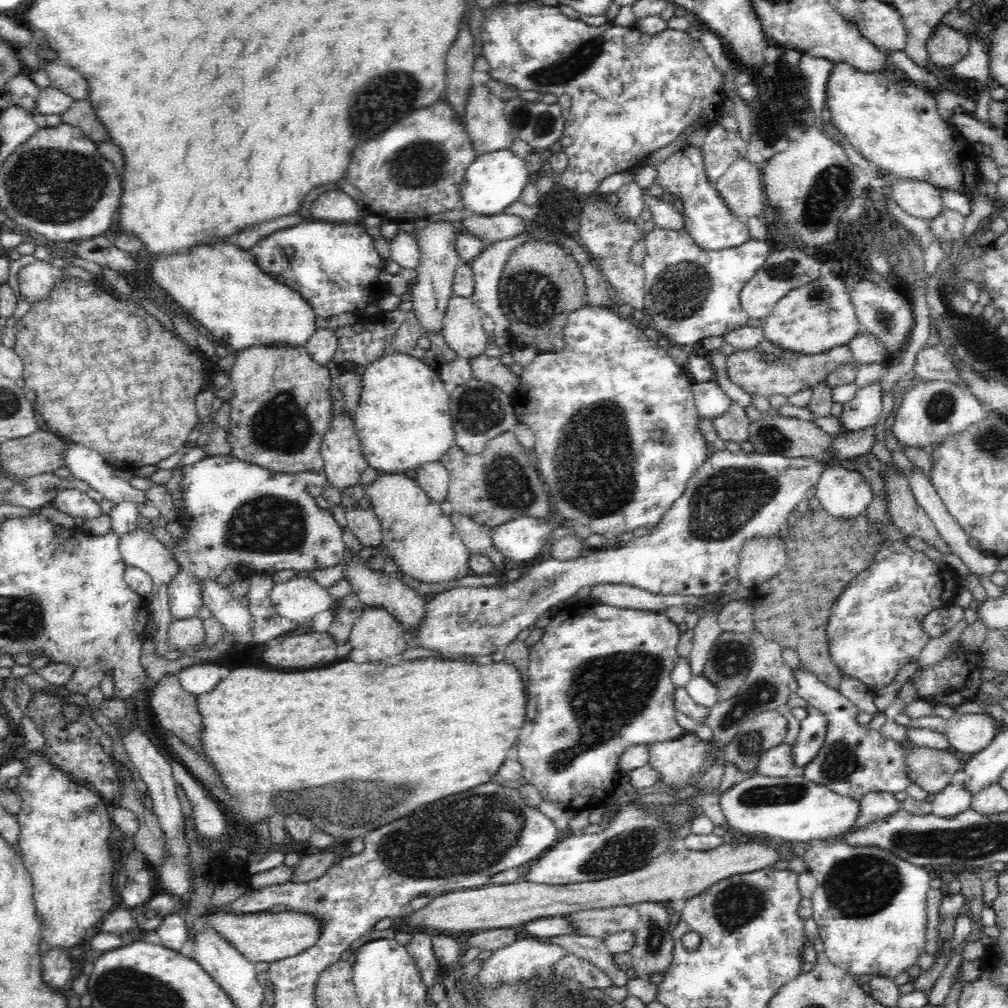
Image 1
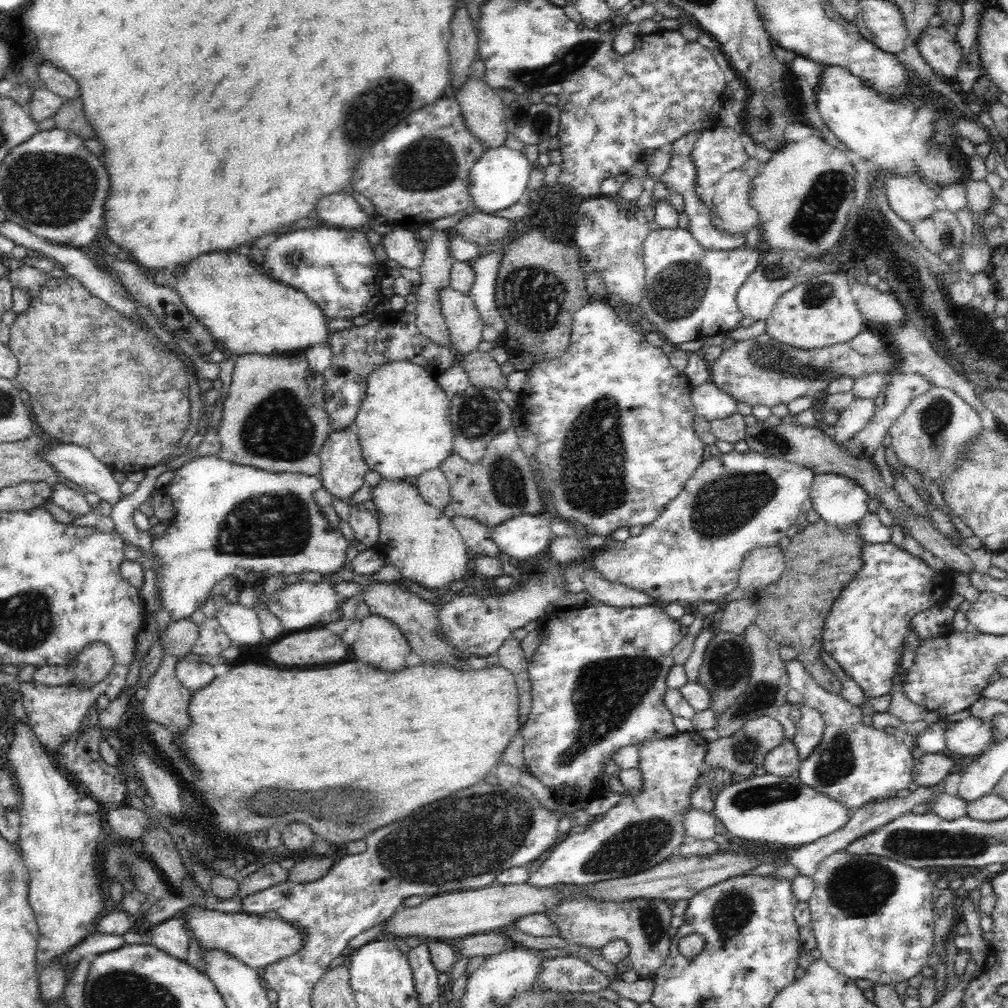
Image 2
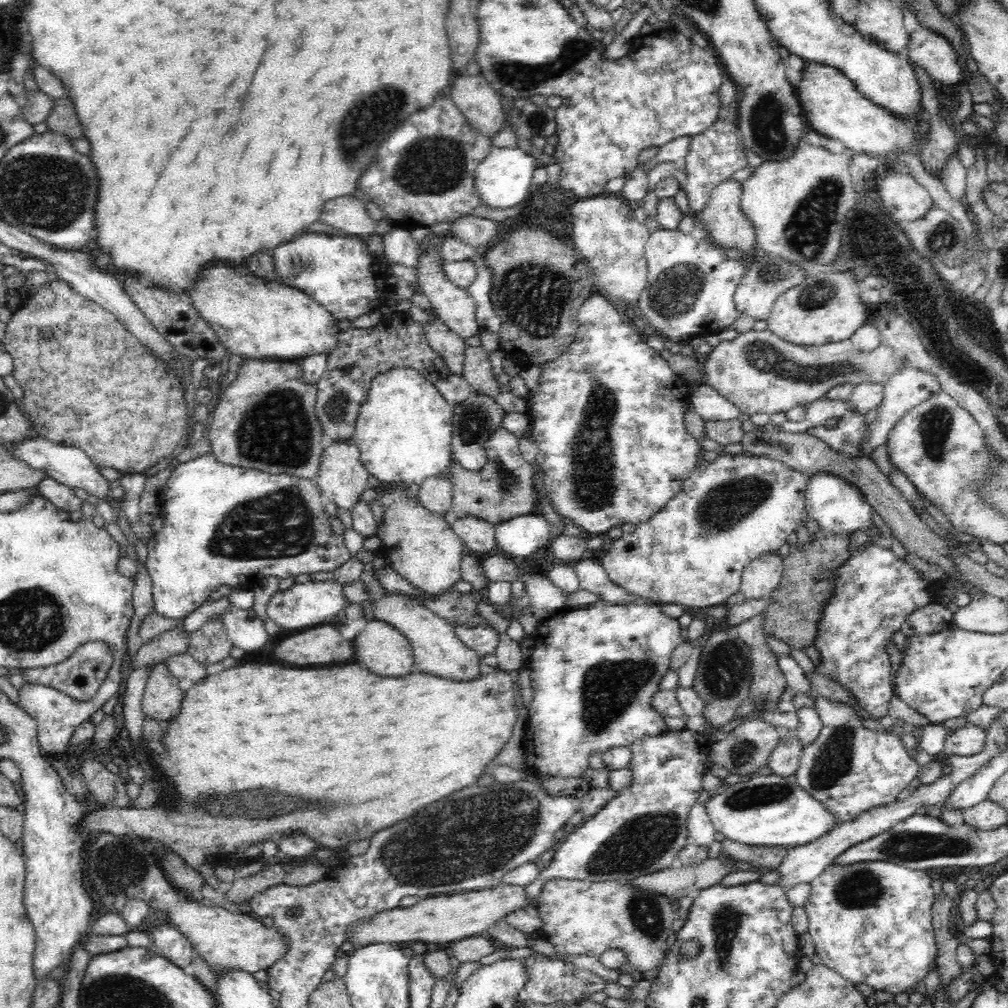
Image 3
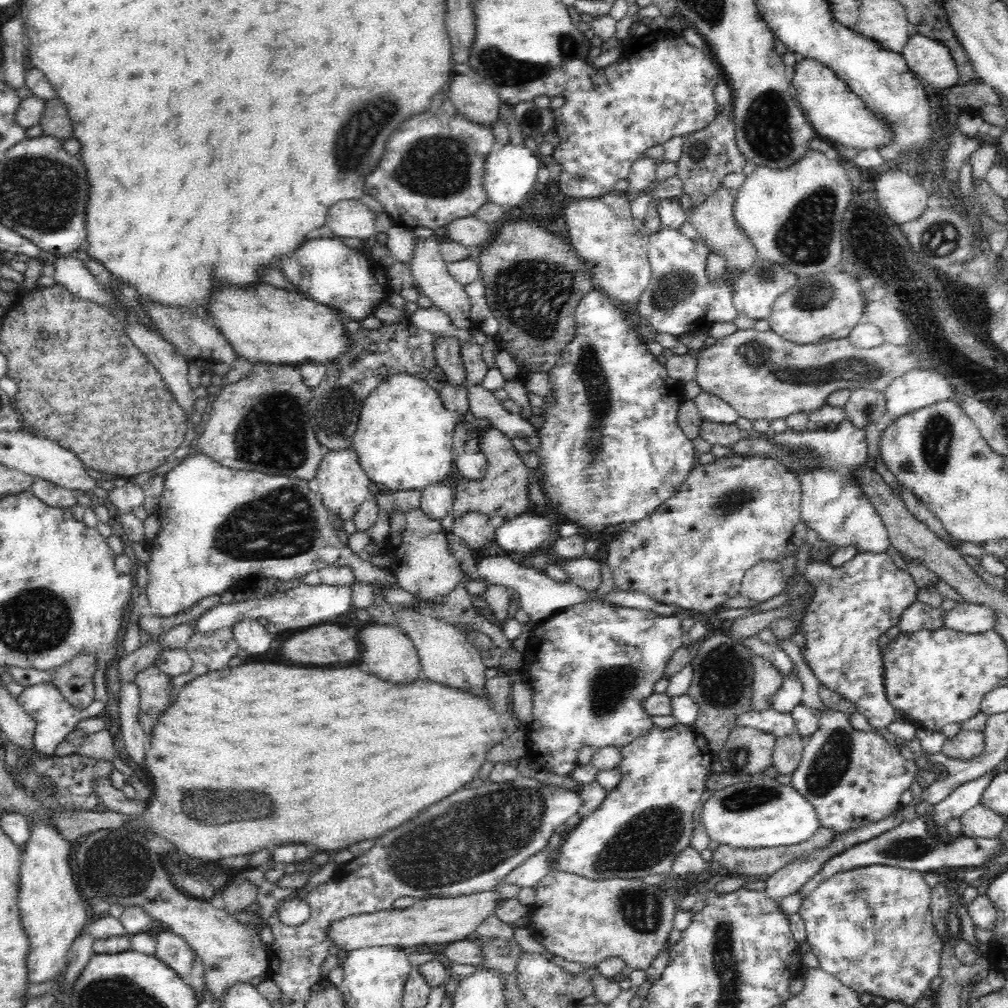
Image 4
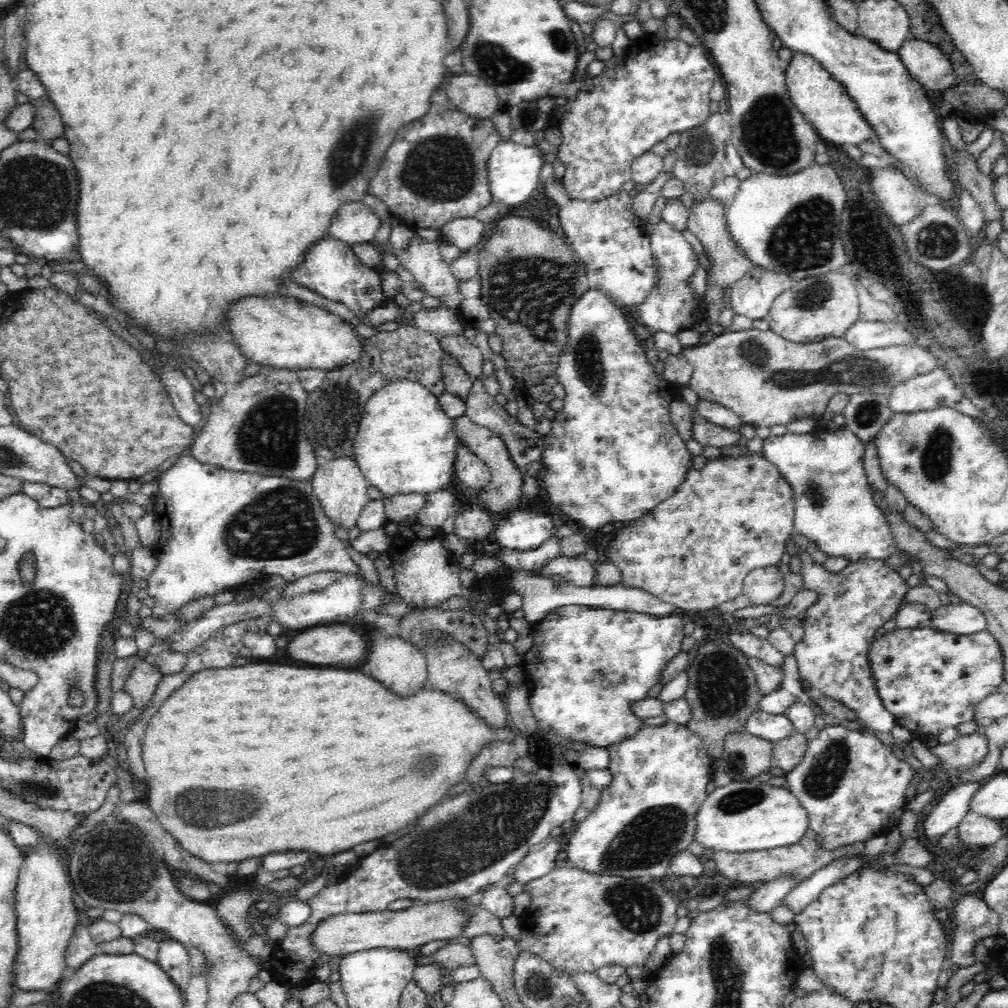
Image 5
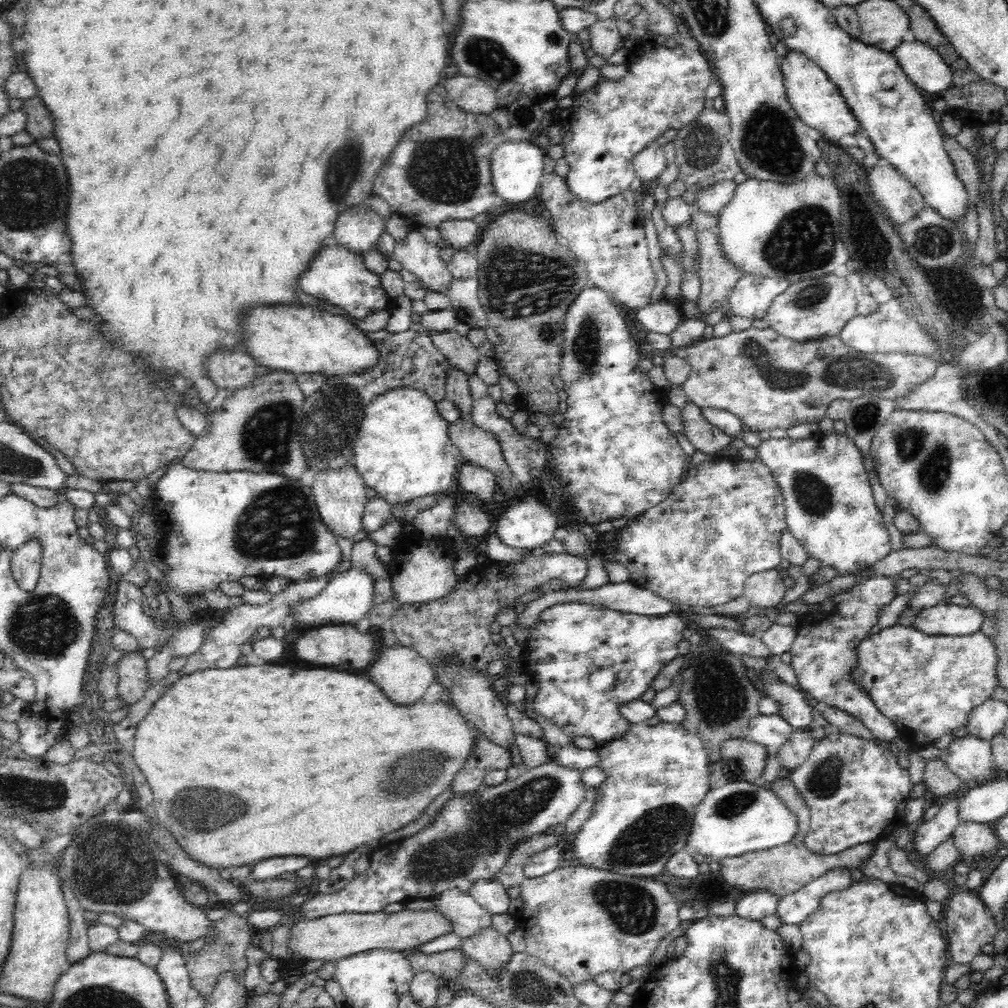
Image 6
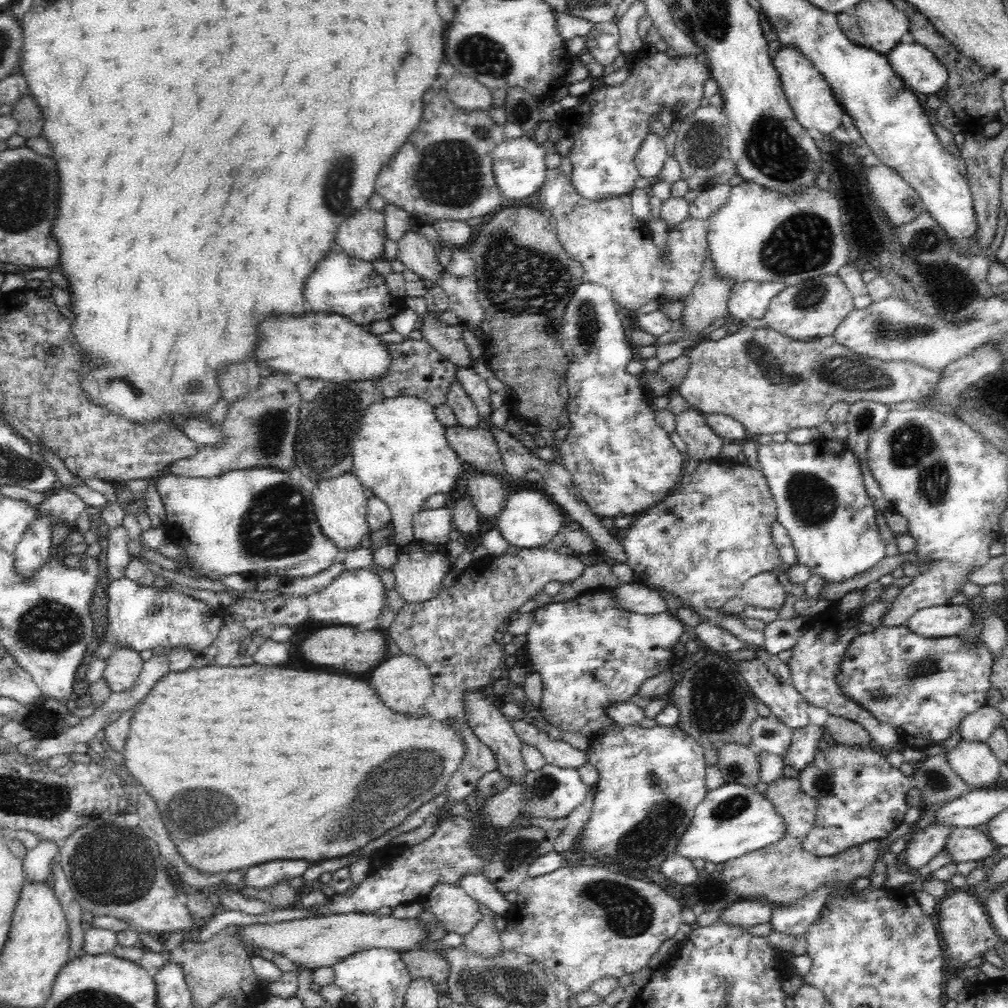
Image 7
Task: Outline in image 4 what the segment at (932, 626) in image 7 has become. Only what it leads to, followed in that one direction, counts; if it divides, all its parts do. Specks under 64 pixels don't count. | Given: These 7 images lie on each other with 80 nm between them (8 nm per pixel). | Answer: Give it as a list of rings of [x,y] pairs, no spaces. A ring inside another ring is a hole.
[[[957,603],[951,610],[943,612],[943,627],[951,628],[964,634],[978,634],[992,630],[996,621],[994,611],[983,604]]]

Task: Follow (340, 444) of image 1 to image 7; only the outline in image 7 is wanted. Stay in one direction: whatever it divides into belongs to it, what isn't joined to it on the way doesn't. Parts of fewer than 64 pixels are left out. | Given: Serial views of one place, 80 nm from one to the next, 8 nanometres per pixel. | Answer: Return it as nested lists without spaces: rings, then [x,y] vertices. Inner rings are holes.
[[[343,472],[340,475],[320,478],[314,486],[311,502],[314,502],[314,512],[326,538],[332,539],[340,551],[360,546],[360,540],[366,534],[371,534],[366,520],[367,499],[364,496],[364,487],[352,473]]]

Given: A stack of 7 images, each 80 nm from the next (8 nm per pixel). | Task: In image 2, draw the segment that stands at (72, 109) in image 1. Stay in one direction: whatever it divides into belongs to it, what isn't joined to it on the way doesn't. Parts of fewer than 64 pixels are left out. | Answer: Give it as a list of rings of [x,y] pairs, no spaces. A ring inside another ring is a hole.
[[[79,97],[65,99],[56,114],[53,114],[54,126],[62,130],[73,131],[80,138],[95,138],[95,130],[88,124],[83,111],[83,104]]]

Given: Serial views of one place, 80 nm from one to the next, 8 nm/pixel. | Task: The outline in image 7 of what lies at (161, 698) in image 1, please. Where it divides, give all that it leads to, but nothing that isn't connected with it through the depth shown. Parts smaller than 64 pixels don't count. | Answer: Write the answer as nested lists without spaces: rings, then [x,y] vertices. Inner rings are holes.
[[[118,648],[105,661],[102,678],[108,683],[112,693],[128,690],[139,677],[144,662],[139,652],[124,648]]]

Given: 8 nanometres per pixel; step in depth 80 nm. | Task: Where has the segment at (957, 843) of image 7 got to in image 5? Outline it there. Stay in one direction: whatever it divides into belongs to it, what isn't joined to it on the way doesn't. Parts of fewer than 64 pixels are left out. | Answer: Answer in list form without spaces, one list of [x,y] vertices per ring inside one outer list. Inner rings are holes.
[[[969,811],[957,826],[959,841],[966,846],[978,846],[978,842],[990,846],[1002,838],[1004,822],[1005,819],[988,818]]]

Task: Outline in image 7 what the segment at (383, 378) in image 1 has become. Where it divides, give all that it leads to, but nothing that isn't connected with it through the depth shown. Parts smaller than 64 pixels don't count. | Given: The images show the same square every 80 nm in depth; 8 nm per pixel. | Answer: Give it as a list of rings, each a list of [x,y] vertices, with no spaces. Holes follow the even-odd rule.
[[[392,395],[379,399],[364,410],[359,430],[352,441],[353,470],[362,487],[370,489],[382,502],[388,505],[391,522],[395,532],[394,543],[397,546],[412,542],[413,516],[422,505],[434,494],[449,494],[463,473],[462,461],[446,439],[447,428],[438,422],[435,407],[418,397],[418,395]]]

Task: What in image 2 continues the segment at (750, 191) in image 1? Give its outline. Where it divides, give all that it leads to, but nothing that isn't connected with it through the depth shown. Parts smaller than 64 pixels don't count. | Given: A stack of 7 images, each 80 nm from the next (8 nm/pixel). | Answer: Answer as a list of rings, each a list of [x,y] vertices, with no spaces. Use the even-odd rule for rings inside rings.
[[[730,170],[713,186],[711,201],[712,221],[720,221],[718,231],[747,236],[750,229],[758,226],[758,213],[749,205],[749,190],[754,176],[748,176],[745,170]]]

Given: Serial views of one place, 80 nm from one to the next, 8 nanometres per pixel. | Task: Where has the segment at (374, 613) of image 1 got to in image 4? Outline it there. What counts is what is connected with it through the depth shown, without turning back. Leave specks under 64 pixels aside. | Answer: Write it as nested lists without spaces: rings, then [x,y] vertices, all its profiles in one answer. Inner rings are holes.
[[[369,622],[359,630],[357,639],[359,662],[368,666],[370,674],[378,678],[386,678],[386,682],[412,682],[412,680],[423,677],[418,651],[410,637],[402,634],[396,627]]]

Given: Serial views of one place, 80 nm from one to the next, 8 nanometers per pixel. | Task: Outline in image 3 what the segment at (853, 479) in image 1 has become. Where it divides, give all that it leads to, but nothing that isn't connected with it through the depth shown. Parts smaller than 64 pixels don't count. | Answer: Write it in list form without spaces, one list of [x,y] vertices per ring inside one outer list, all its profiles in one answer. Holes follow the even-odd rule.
[[[830,473],[810,475],[806,488],[805,509],[810,520],[816,520],[822,530],[834,531],[838,534],[853,534],[858,530],[879,530],[872,523],[873,507],[866,501],[866,497],[852,483],[842,477]]]

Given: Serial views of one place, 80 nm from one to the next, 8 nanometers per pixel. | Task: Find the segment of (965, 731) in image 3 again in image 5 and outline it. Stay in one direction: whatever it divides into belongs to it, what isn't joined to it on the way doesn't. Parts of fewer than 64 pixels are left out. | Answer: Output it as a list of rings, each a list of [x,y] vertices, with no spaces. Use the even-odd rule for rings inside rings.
[[[979,732],[959,734],[951,742],[931,746],[929,751],[935,754],[942,763],[946,762],[950,770],[964,772],[964,768],[974,768],[976,764],[984,762],[988,754],[988,741],[986,736]]]

